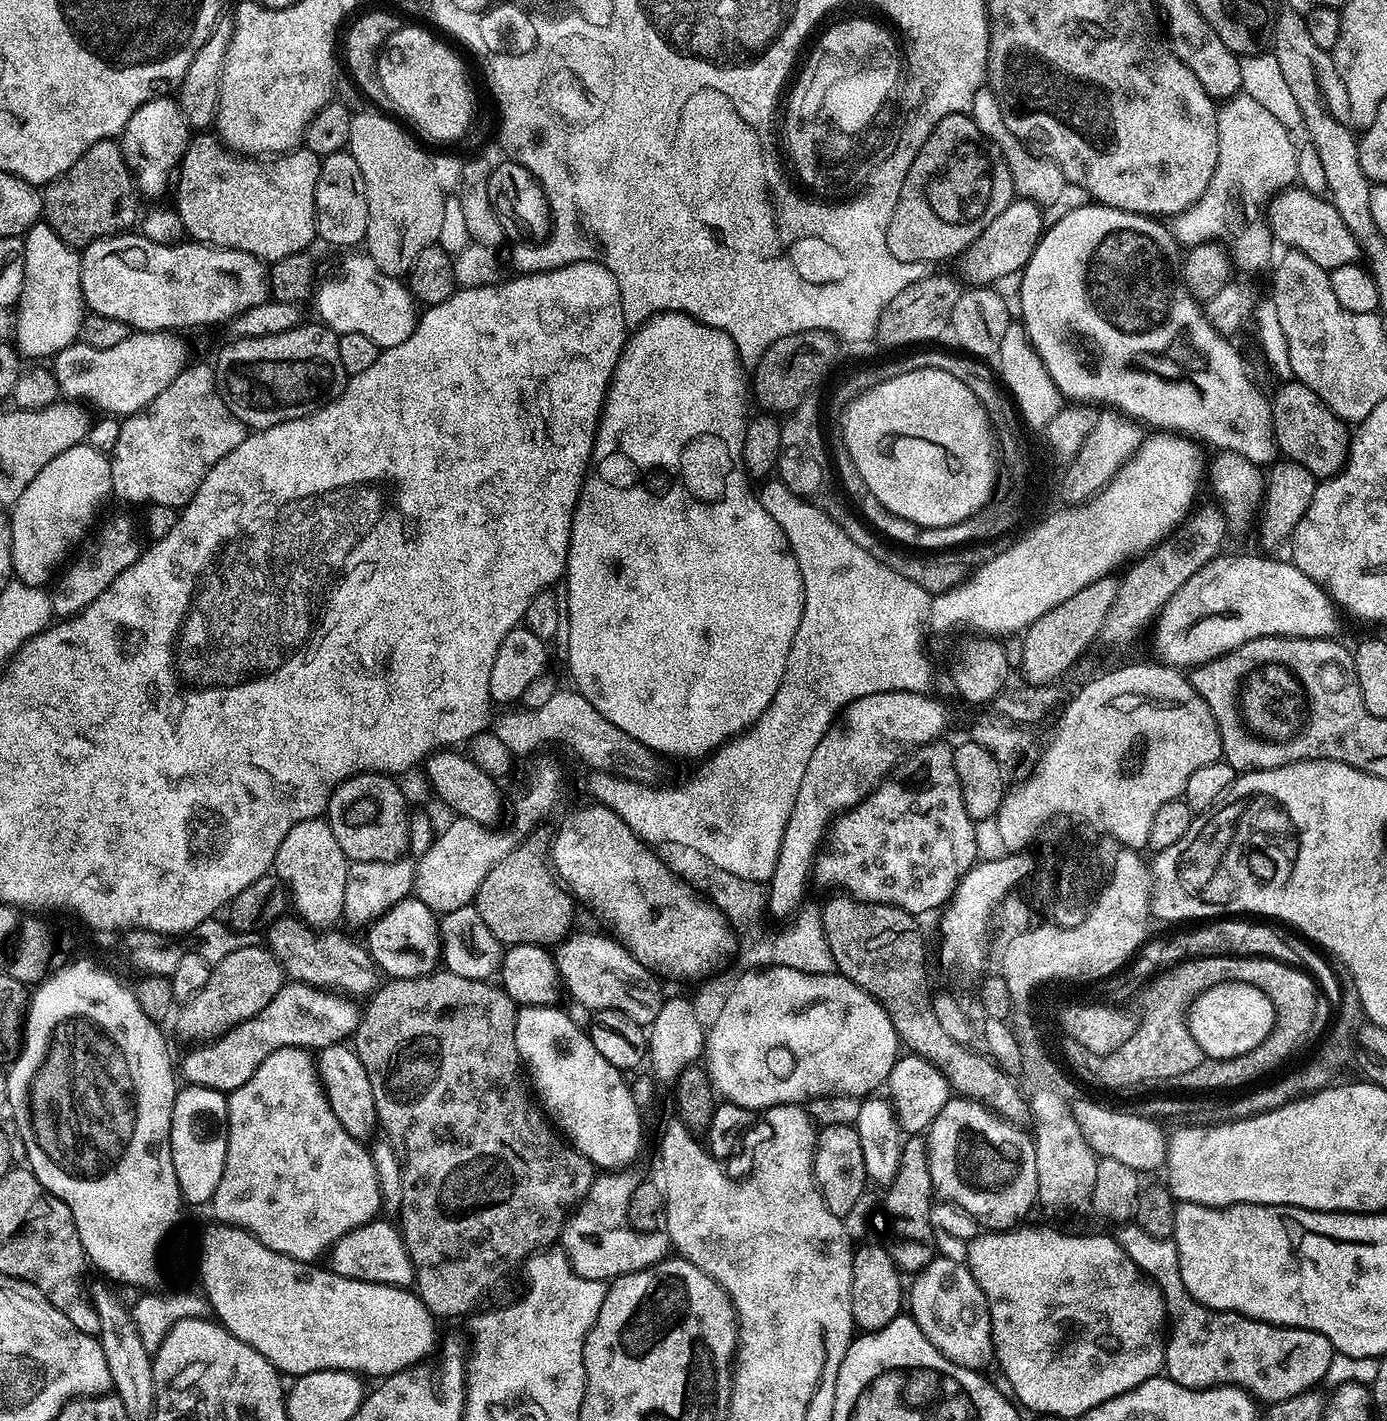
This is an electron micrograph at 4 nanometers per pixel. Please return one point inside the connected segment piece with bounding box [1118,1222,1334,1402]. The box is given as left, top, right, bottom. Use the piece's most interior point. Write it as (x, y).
(1202, 1349)

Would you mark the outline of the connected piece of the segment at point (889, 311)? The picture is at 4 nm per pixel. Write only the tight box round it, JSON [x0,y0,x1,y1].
[877,274,962,348]

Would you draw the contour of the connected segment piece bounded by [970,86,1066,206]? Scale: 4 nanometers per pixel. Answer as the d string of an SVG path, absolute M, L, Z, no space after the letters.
M982 86L976 91L970 115L972 121L978 126L978 130L982 130L984 136L988 137L993 144L998 144L1004 151L1014 178L1016 196L1025 200L1035 200L1042 206L1053 204L1058 198L1058 194L1062 194L1066 183L1062 170L1047 155L1033 154L1029 145L1004 125L1004 111L1000 108L1000 103L996 101L996 96L991 88Z

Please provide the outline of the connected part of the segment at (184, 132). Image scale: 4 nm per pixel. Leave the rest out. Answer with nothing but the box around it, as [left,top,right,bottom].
[120,95,190,196]

